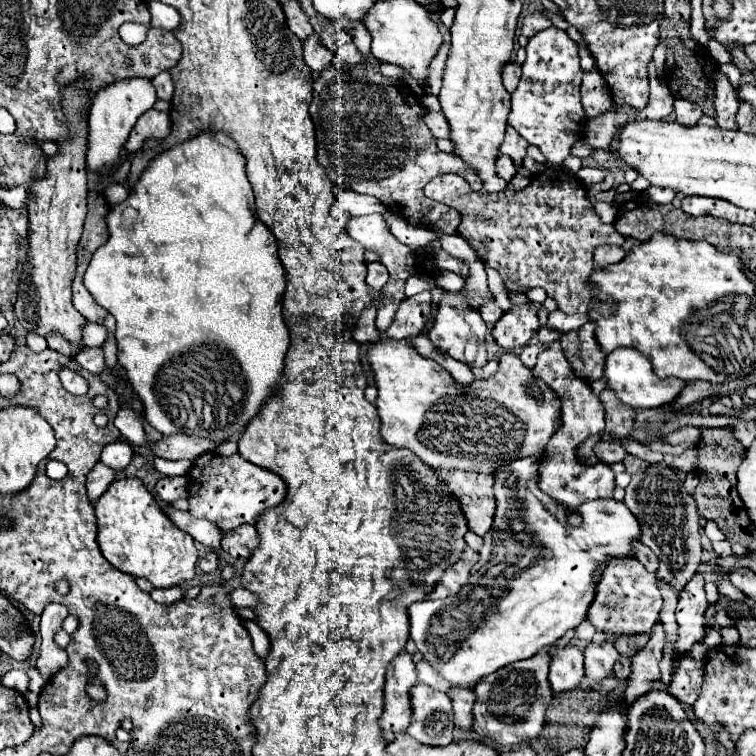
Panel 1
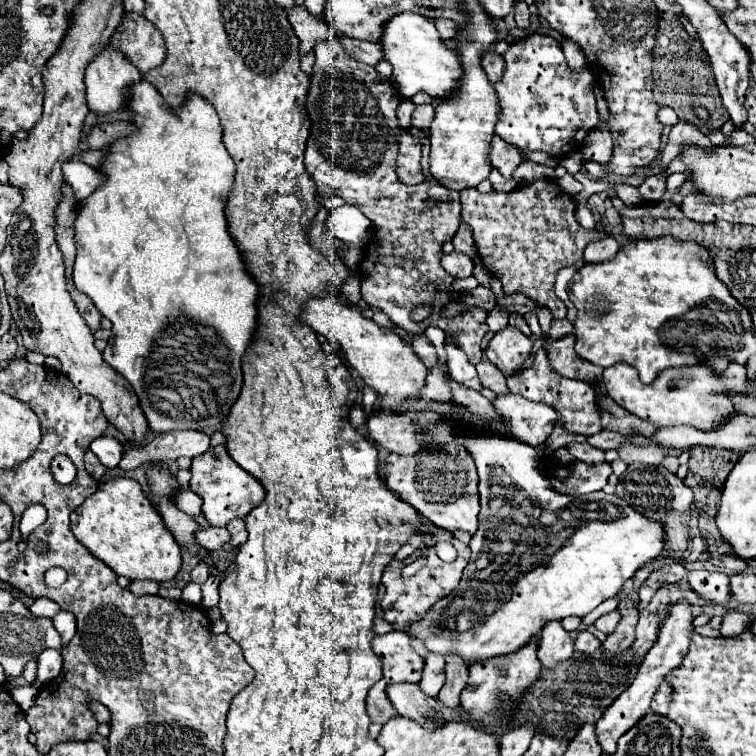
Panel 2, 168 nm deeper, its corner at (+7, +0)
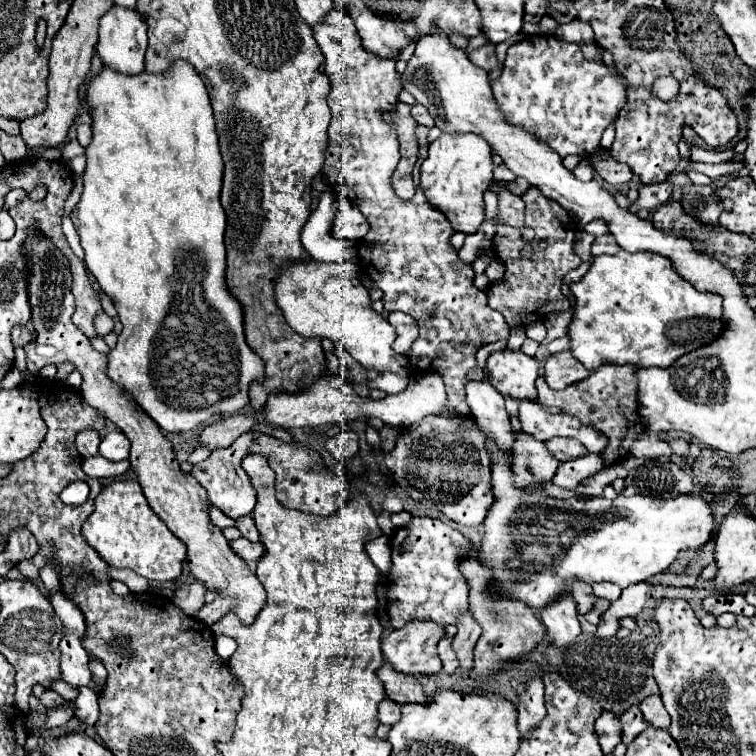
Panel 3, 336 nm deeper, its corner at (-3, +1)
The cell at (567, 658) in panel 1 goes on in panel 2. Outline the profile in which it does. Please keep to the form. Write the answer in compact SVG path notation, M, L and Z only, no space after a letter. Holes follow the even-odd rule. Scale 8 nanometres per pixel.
M559 620L547 622L541 630L537 656L547 668L555 668L559 662L569 660L573 656L573 640Z

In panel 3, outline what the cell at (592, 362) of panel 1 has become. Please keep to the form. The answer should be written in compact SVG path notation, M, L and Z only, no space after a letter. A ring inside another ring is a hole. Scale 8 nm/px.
M571 349L551 355L545 363L545 381L547 385L551 385L551 389L565 389L575 381L589 377L589 373L589 369L575 361Z

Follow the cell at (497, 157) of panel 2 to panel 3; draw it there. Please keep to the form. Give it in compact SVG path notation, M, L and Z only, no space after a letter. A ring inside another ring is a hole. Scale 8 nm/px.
M497 153L493 155L493 163L495 163L495 171L493 171L495 179L499 179L499 181L513 181L515 179L515 175L507 169L507 165L503 165L503 159Z

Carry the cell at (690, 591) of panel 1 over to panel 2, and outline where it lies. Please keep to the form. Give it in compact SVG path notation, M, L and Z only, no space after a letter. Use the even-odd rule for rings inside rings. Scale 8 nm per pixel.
M687 602L675 604L671 608L669 618L663 622L661 630L659 630L659 638L655 642L655 646L645 654L643 664L639 666L639 672L633 680L633 684L621 694L621 698L617 698L617 702L613 702L613 706L609 706L609 710L605 710L605 714L599 718L597 722L597 740L603 748L605 754L613 754L617 748L617 740L619 736L623 736L629 728L633 728L643 716L649 714L649 704L651 698L657 690L657 686L661 682L665 682L665 674L669 670L673 670L673 666L677 666L677 662L681 662L681 658L685 656L685 650L689 648L689 634L693 634L693 614L691 614L691 606Z

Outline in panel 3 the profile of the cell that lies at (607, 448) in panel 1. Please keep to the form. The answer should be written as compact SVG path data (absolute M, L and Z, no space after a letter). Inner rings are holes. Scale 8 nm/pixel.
M553 437L553 439L549 439L547 441L547 449L559 461L571 461L571 459L583 457L583 453L587 453L587 449L583 449L583 445L579 445L579 441L565 439L565 437Z

